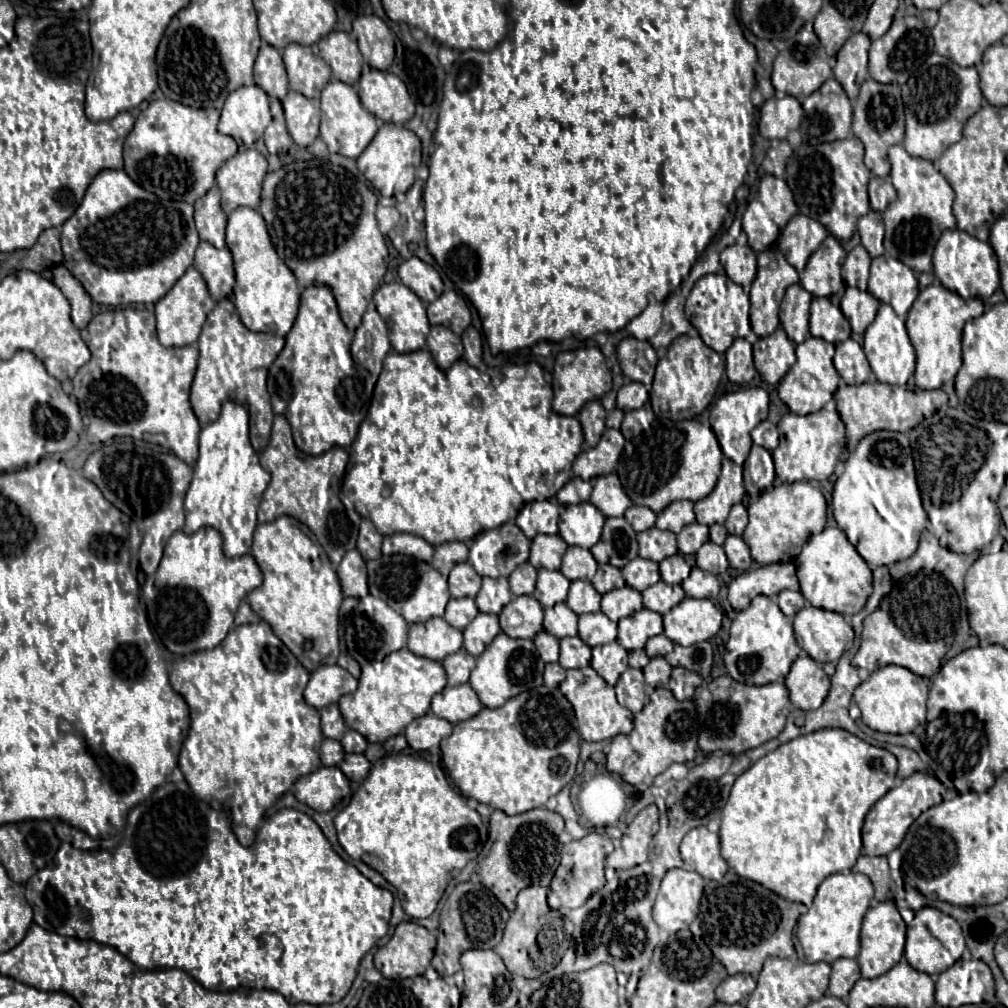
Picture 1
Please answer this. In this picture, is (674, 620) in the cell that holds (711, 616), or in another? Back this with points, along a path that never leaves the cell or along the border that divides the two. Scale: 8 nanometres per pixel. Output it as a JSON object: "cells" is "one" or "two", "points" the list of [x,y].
{"cells":"one","points":[[693,608]]}

